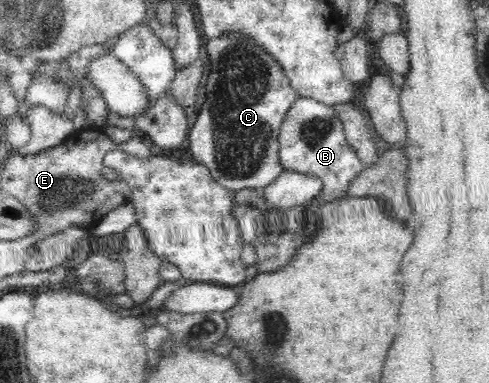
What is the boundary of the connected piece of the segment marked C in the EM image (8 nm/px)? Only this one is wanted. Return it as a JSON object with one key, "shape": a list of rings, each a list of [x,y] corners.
{"shape":[[[224,34],[220,38],[208,40],[206,53],[210,64],[205,86],[206,100],[188,133],[188,153],[200,164],[210,168],[210,176],[230,191],[266,187],[285,171],[279,157],[279,131],[298,95],[282,66],[262,50],[262,46],[254,45],[246,38],[238,38],[238,34]]]}

